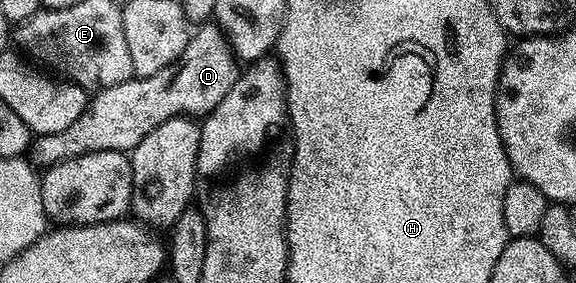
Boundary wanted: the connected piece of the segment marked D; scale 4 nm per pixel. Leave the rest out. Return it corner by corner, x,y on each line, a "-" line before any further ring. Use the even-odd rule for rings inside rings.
201,24
189,35
187,48
177,61
159,68
146,78
132,77
123,84
115,84
106,90
98,90
89,99
83,116
63,132
38,134
31,142
31,162
34,167
48,168
68,158
78,158
100,150
131,152
159,124
182,116
210,114
231,92
239,73
239,59
229,45
229,39
216,24
-
210,25
210,26
209,26
-
198,114
198,115
197,115

